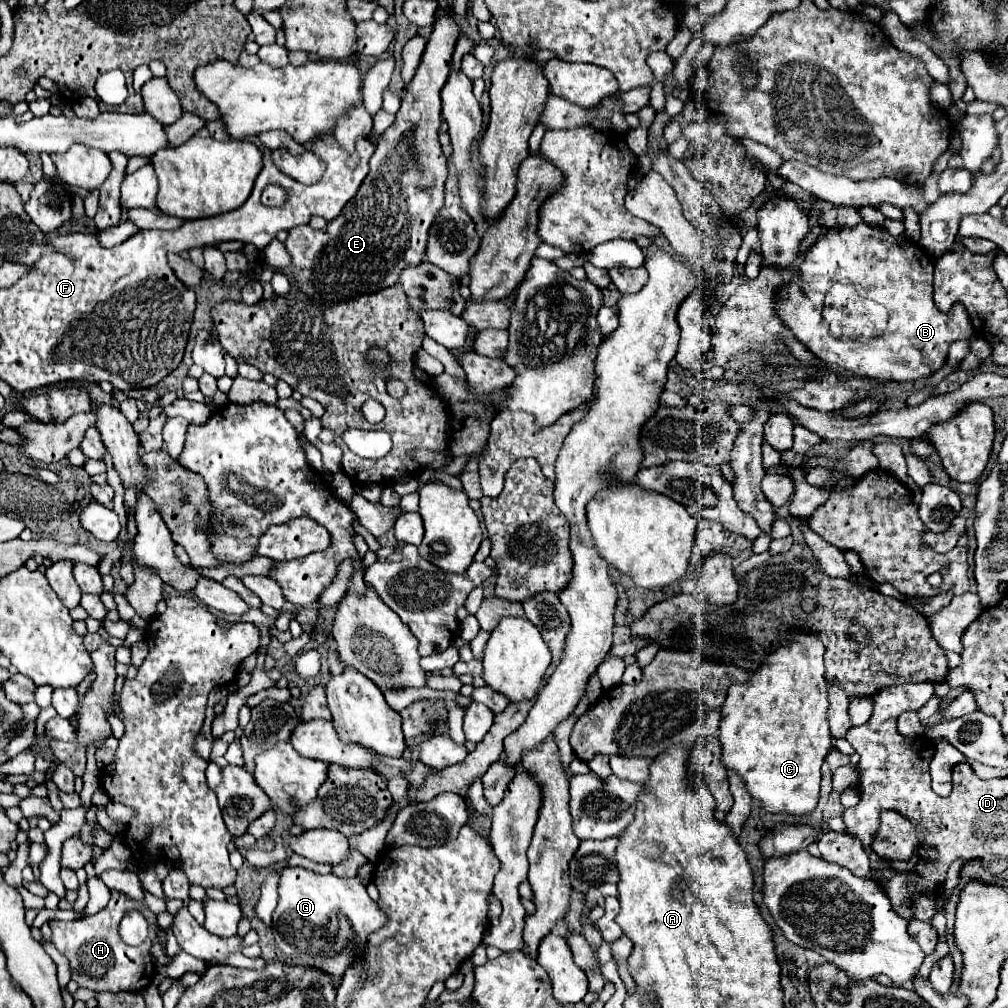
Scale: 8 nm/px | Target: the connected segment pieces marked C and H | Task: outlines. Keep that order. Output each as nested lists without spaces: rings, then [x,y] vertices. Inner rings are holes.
[[[801,632],[791,642],[787,642],[785,646],[775,648],[773,654],[763,660],[763,666],[755,674],[749,674],[749,680],[745,684],[733,684],[727,690],[727,700],[723,704],[721,724],[719,724],[719,740],[721,740],[721,748],[723,748],[721,762],[729,772],[735,772],[735,774],[739,774],[743,778],[747,792],[753,798],[759,798],[759,806],[765,812],[807,816],[807,814],[811,814],[815,810],[815,806],[819,802],[819,782],[817,780],[821,780],[821,764],[823,764],[823,760],[825,760],[825,756],[827,756],[827,752],[831,748],[831,732],[829,732],[829,724],[825,720],[827,708],[829,708],[829,700],[827,700],[827,680],[825,680],[825,664],[823,664],[823,644],[811,632],[807,632],[807,634]]]
[[[111,890],[111,900],[101,912],[87,916],[83,920],[71,920],[71,922],[53,920],[51,922],[51,930],[53,930],[51,942],[71,962],[73,980],[79,986],[91,988],[95,992],[105,992],[109,988],[117,988],[109,992],[121,992],[121,990],[141,992],[153,982],[155,964],[149,954],[149,938],[141,946],[129,946],[119,938],[119,932],[117,932],[123,914],[131,910],[147,910],[147,906],[127,898],[125,894],[117,890]]]

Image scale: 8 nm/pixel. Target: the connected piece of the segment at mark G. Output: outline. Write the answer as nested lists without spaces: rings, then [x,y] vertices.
[[[285,868],[281,874],[281,880],[279,880],[279,904],[273,912],[271,930],[273,930],[277,946],[281,948],[281,952],[287,958],[291,958],[299,966],[315,968],[325,974],[331,974],[333,978],[337,978],[337,986],[339,986],[347,966],[357,962],[357,958],[361,958],[361,954],[365,952],[369,934],[377,932],[381,926],[385,926],[387,920],[389,920],[387,914],[383,914],[379,904],[369,898],[369,894],[359,878],[347,880],[347,878],[337,878],[333,874],[321,876],[311,870],[303,870],[303,868]]]

